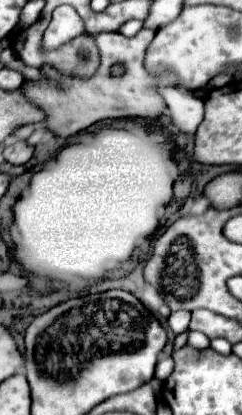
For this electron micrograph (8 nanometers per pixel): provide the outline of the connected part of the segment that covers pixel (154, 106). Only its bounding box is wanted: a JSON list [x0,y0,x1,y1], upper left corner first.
[22,29,180,139]

